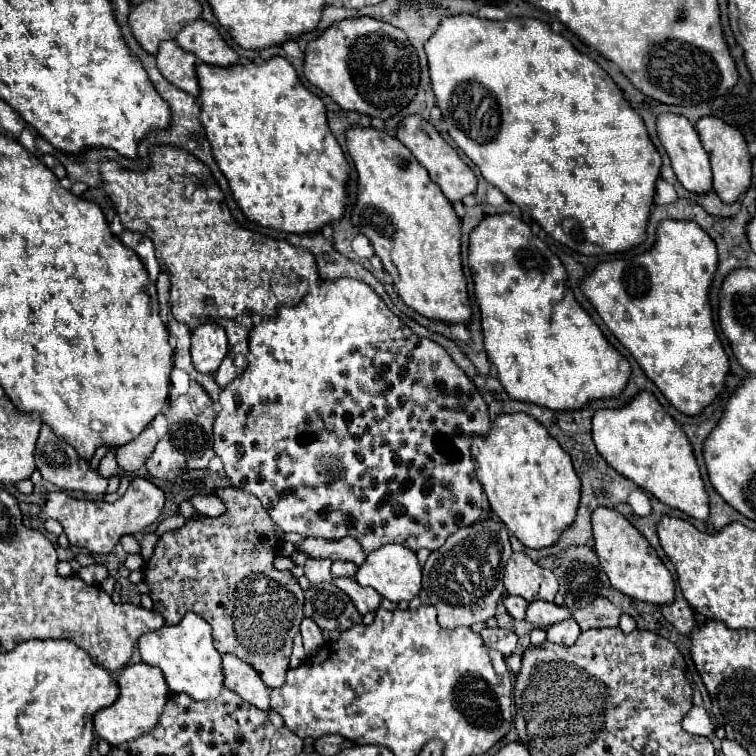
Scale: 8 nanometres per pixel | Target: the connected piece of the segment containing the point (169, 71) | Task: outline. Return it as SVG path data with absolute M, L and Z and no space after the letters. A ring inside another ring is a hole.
M174 40L160 42L158 54L156 54L156 66L160 66L160 72L168 82L172 82L176 88L198 96L198 80L196 80L196 56L182 50Z

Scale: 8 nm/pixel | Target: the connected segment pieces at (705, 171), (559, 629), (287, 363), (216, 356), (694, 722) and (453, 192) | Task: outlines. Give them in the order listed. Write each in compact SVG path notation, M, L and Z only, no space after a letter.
M660 114L656 118L656 132L658 138L670 158L670 164L674 168L674 174L678 176L680 184L694 194L704 194L708 190L712 190L712 170L710 170L710 162L708 162L708 154L702 148L696 128L680 114Z
M574 618L552 624L552 626L548 626L546 632L548 632L548 642L560 644L560 646L572 646L576 642L576 638L580 636L580 628Z
M338 278L336 282L322 282L312 288L298 306L290 312L278 312L276 316L264 316L252 326L248 338L248 368L240 378L232 380L218 398L220 412L214 420L214 452L224 464L226 478L230 486L254 494L274 524L284 532L298 532L312 538L346 538L352 536L360 540L366 552L374 552L386 544L402 544L408 550L418 552L420 548L438 550L446 538L472 522L482 514L482 486L474 472L474 462L470 456L470 436L486 436L490 430L488 406L478 394L472 380L452 362L448 352L428 340L416 336L392 310L382 302L382 298L364 282L352 278Z
M216 322L198 326L192 332L190 354L192 354L192 364L198 372L214 374L224 356L228 354L228 340L224 328Z
M692 706L692 710L682 718L682 726L686 732L700 734L700 736L710 736L714 732L710 716L702 706Z
M418 114L404 116L402 122L398 124L396 136L416 156L416 160L428 170L430 178L436 180L436 184L442 188L442 192L448 200L462 200L464 196L476 192L474 172L460 160L456 150L444 142L444 138L438 134L438 130L432 124L428 124L422 116L418 116Z

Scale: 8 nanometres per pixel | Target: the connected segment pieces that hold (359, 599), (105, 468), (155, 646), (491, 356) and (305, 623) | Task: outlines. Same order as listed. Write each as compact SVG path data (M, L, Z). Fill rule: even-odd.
M336 578L336 586L350 596L350 600L354 602L354 606L358 608L360 614L376 612L376 610L378 610L382 596L376 594L376 590L372 590L372 588L362 588L362 586L360 586L356 580L352 580L352 578Z
M112 451L102 458L98 471L104 478L107 479L110 478L110 476L119 476L121 474L121 469L119 468Z
M188 612L176 626L162 626L160 630L142 634L142 638L138 640L138 650L142 662L158 666L164 672L164 680L170 692L176 694L184 692L194 700L214 700L220 694L222 688L220 652L212 644L210 626L194 612Z
M510 214L484 216L470 232L468 264L474 280L474 298L480 308L484 348L488 360L498 370L500 384L512 400L532 402L550 410L576 410L588 400L610 398L622 392L630 376L630 364L608 344L594 320L574 300L558 256L538 240L526 222ZM494 262L500 262L504 268L500 276L492 272Z
M304 618L300 624L300 634L302 634L302 640L304 640L306 656L314 656L324 644L322 630L316 626L316 622L312 622L310 618Z

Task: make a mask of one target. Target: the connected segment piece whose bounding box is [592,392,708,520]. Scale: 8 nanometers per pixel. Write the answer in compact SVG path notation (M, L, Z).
M638 392L620 408L598 410L592 418L592 442L598 454L616 472L632 480L638 488L656 496L662 504L696 520L708 518L708 494L704 490L692 446L682 428L658 404L652 392Z

